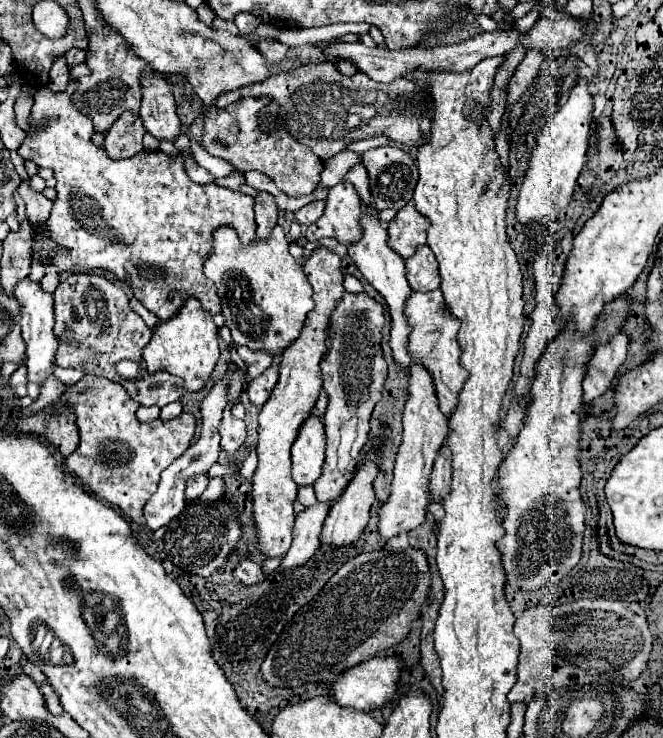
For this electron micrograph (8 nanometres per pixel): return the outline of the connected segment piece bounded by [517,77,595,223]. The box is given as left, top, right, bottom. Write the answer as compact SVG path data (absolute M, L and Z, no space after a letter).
M579 77L569 93L567 103L559 109L555 119L547 125L539 139L539 147L533 151L527 177L523 181L517 199L517 219L521 223L539 221L541 217L557 217L563 207L567 207L575 181L587 163L589 135L593 123L593 93L589 91L589 79Z

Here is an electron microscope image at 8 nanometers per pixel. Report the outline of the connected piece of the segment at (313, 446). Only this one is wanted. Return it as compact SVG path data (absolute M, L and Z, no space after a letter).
M311 415L305 425L301 427L297 441L293 443L291 449L291 459L293 459L293 481L301 487L313 485L323 467L325 459L325 429L323 423L317 415Z

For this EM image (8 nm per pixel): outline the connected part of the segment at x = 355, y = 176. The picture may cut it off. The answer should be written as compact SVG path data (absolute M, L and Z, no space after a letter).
M359 163L359 165L355 165L355 167L347 173L345 179L357 189L357 193L361 195L361 199L367 201L369 207L373 207L373 203L371 203L371 191L369 191L369 179L367 179L367 169Z

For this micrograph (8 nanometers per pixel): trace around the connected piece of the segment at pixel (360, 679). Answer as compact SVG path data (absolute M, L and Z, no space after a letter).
M373 657L369 661L363 661L347 669L337 681L333 681L329 685L329 695L341 707L353 707L359 711L375 711L393 699L397 681L399 681L399 661L395 661L393 657Z

